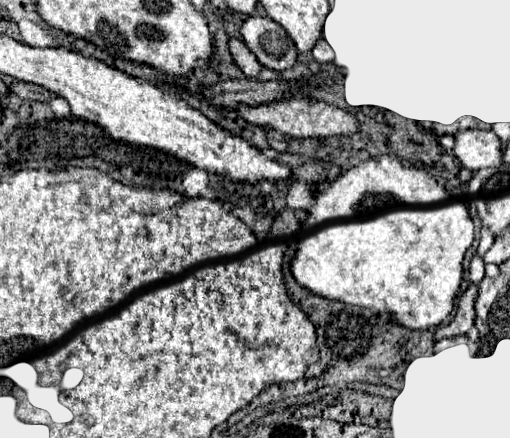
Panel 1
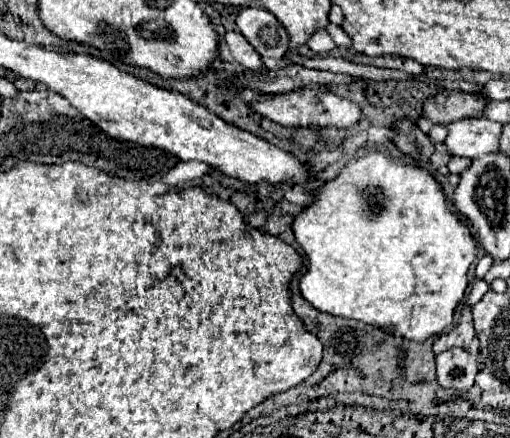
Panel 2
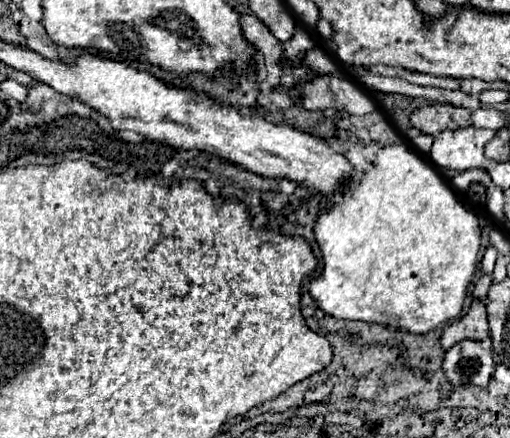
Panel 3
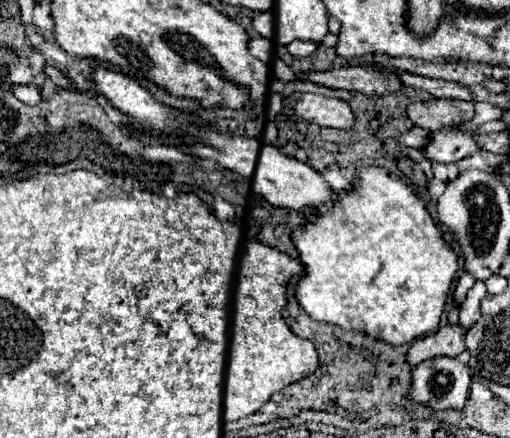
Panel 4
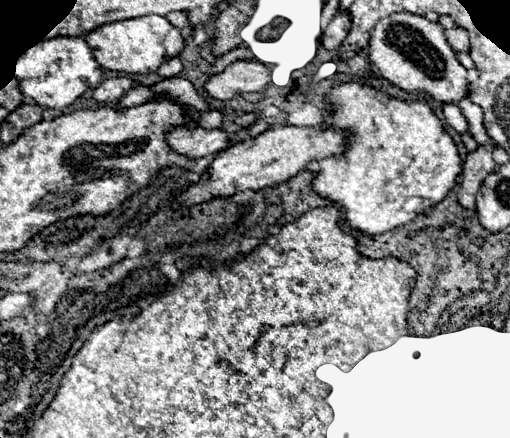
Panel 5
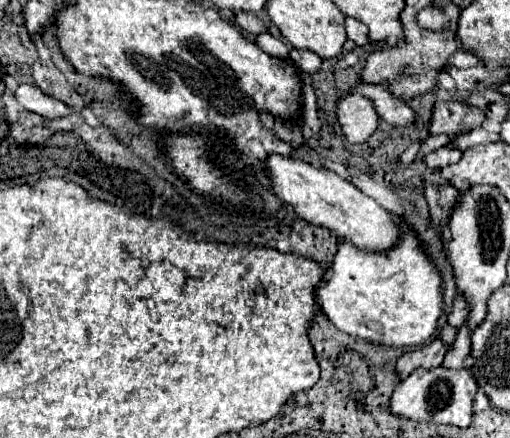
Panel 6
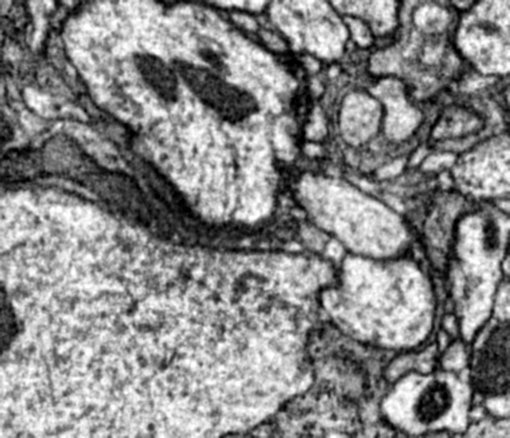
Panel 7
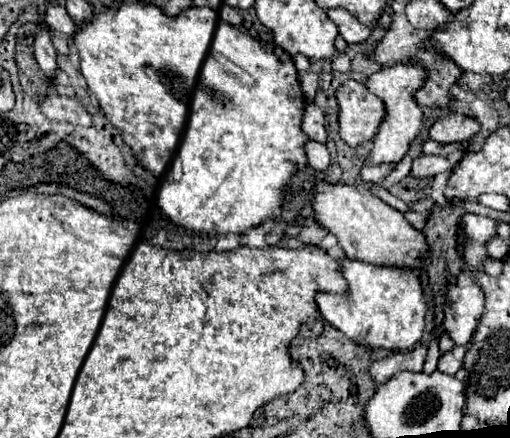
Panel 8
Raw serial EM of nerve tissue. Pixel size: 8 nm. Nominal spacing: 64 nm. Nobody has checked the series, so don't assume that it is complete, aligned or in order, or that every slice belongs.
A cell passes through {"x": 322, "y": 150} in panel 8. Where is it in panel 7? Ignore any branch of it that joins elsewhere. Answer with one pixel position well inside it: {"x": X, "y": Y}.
{"x": 313, "y": 150}

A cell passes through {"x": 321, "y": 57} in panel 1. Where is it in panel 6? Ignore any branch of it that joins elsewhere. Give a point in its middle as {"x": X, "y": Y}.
{"x": 309, "y": 62}

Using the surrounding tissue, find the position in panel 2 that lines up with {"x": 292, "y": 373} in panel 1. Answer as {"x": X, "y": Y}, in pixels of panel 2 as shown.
{"x": 294, "y": 378}

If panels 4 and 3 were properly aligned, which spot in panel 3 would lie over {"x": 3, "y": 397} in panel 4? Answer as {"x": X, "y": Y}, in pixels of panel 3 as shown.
{"x": 0, "y": 393}

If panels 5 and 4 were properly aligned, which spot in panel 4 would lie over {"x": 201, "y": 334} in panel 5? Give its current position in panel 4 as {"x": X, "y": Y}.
{"x": 149, "y": 257}

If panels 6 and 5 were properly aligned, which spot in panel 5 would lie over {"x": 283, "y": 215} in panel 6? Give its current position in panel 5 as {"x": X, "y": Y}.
{"x": 271, "y": 196}

